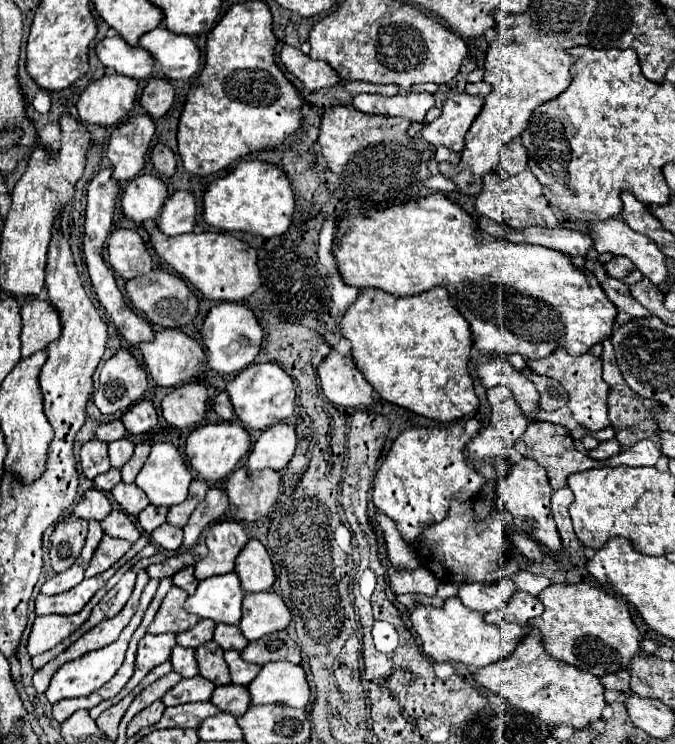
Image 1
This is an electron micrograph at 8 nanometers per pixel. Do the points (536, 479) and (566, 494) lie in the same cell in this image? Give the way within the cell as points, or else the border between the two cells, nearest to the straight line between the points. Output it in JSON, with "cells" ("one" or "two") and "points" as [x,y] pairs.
{"cells":"two","points":[[553,491],[553,496],[551,499],[551,513],[553,519],[556,521],[557,531],[560,533],[560,536],[562,537],[564,551]]}

